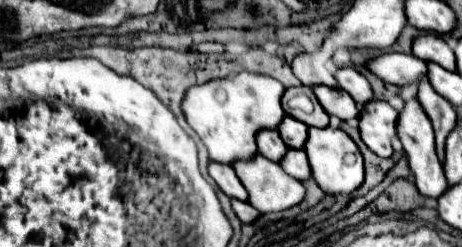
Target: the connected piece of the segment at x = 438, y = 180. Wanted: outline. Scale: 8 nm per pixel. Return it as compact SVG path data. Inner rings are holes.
M412 99L412 101L406 101L402 113L400 113L400 119L398 119L398 137L404 145L404 151L406 151L406 159L408 159L408 165L410 165L410 171L414 175L414 183L416 183L416 189L420 191L420 195L424 197L432 197L432 199L438 199L446 189L446 177L442 173L442 163L438 161L436 157L436 149L434 149L434 131L432 131L432 125L430 125L430 119L426 117L424 109L418 105L418 99Z

